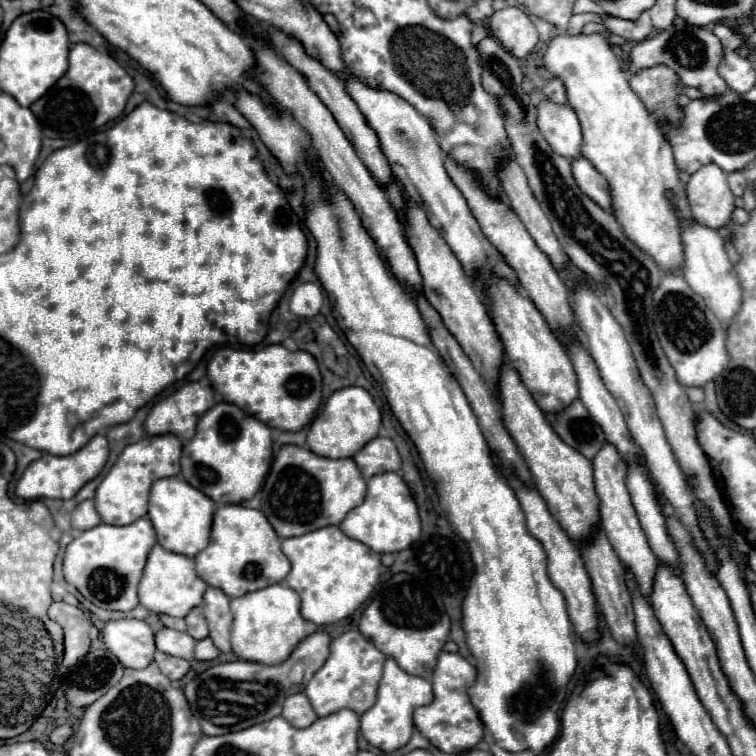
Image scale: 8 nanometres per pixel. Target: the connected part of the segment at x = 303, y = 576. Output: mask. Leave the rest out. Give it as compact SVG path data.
M336 525L302 537L288 537L282 541L282 551L292 565L286 585L300 595L302 617L316 625L330 625L354 615L380 579L380 555L360 541L346 537Z

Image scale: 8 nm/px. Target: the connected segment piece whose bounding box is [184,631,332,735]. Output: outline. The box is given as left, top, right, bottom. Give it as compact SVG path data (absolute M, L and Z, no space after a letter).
M316 631L300 641L290 659L282 665L262 665L250 661L218 663L198 675L184 687L184 695L190 703L192 715L198 719L204 735L222 735L238 729L248 729L250 725L274 719L282 713L286 697L302 693L306 681L326 663L330 655L332 637L326 631Z

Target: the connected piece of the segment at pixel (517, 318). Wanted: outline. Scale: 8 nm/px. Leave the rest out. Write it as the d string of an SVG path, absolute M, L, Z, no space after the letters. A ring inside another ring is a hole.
M488 279L486 291L492 301L490 313L494 315L496 331L506 345L506 359L520 373L522 383L532 393L538 407L548 415L560 413L562 409L566 409L566 405L570 405L570 401L578 397L576 373L564 345L556 339L542 313L522 291L502 279Z

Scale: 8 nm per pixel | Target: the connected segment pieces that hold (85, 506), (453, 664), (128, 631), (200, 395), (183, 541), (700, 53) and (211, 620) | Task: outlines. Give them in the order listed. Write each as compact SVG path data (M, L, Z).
M82 501L78 503L78 507L72 511L72 527L76 531L86 531L86 529L92 529L94 525L100 523L100 517L94 509L94 501Z
M442 651L438 655L438 663L432 673L432 689L434 689L434 701L426 707L418 707L414 711L414 725L416 729L440 751L444 753L464 753L474 749L484 731L482 723L478 721L478 713L474 711L472 703L468 701L466 689L474 683L476 669L458 653Z
M116 619L104 623L102 641L126 669L146 669L156 653L154 633L140 619Z
M186 383L170 397L156 403L146 421L144 431L148 435L174 433L182 441L190 441L196 431L196 423L214 405L214 391L202 383Z
M180 477L158 479L150 489L148 517L156 529L158 543L172 553L186 553L186 557L196 557L208 545L214 509L216 505L212 499Z
M676 21L670 29L660 31L654 37L648 37L634 45L634 49L630 51L628 71L638 73L638 71L654 67L654 65L666 65L666 67L674 69L674 73L678 73L678 77L684 85L696 87L704 95L714 97L714 95L726 93L726 89L728 89L724 79L718 75L718 63L720 63L722 51L724 51L724 47L720 45L720 39L712 31L708 31L704 27L688 25L684 21Z
M208 587L204 593L202 609L208 621L210 639L222 653L230 653L230 625L232 625L230 599L220 589Z

